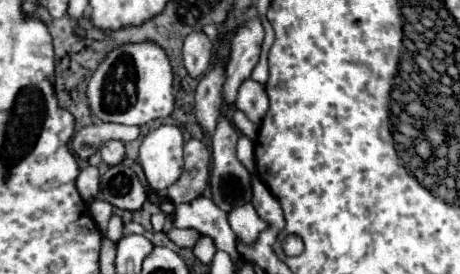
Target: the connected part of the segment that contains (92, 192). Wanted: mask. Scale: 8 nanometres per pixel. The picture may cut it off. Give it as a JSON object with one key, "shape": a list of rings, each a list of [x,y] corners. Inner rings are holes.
{"shape":[[[88,165],[86,169],[80,171],[78,179],[76,179],[76,187],[78,187],[78,193],[82,195],[84,203],[90,207],[92,201],[96,199],[98,195],[98,189],[100,189],[100,173],[94,165]]]}

